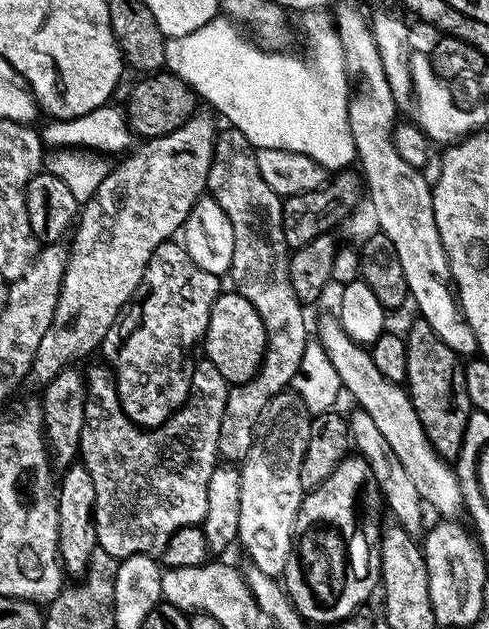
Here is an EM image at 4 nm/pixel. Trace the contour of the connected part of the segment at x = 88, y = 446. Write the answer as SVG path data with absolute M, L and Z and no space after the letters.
M207 360L195 363L192 389L188 401L161 426L152 429L135 426L124 415L116 392L116 379L104 364L86 370L88 395L86 420L82 424L79 457L94 480L96 493L96 541L99 549L110 552L118 560L135 554L159 555L179 529L200 526L206 516L206 484L210 472L218 465L218 432L222 428L222 412L226 412L226 396L230 384Z

